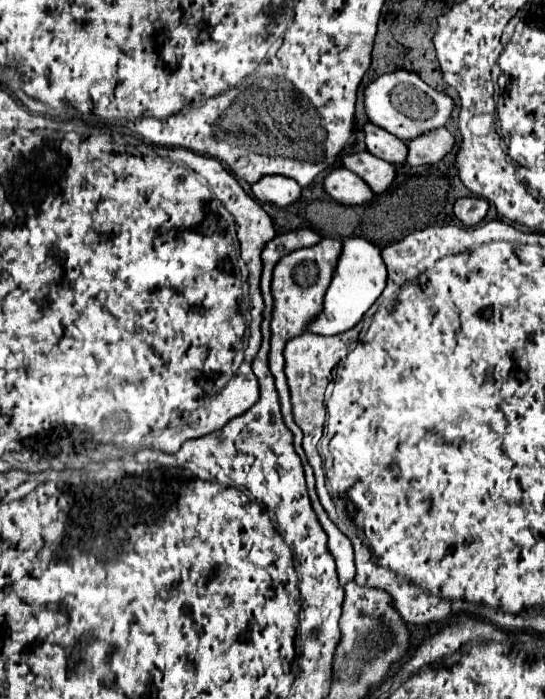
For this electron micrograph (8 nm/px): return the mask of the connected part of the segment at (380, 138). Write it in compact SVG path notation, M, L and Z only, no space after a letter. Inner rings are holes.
M365 123L363 133L365 133L367 151L371 155L375 155L383 161L389 161L389 163L397 163L397 165L405 163L405 157L407 157L405 141L397 139L391 133L385 133L385 129L381 129L373 123Z

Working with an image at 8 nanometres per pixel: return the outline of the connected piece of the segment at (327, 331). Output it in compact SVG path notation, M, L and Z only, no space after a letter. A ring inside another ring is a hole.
M359 237L343 239L343 249L341 249L335 273L333 273L331 285L323 299L323 309L317 315L317 319L307 323L307 331L315 335L339 335L343 331L353 329L361 321L365 311L383 293L385 279L387 279L387 269L385 269L379 249L373 243L369 243L367 239L359 239Z

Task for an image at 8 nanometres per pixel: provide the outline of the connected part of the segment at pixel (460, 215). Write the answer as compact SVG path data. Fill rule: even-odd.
M461 197L455 201L455 217L467 225L479 225L489 211L489 203L481 197Z

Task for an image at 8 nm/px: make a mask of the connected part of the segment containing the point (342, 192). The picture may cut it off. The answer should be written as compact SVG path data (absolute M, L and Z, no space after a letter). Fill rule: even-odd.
M337 167L323 179L323 189L343 205L361 205L373 199L373 191L369 191L369 185L343 167Z

